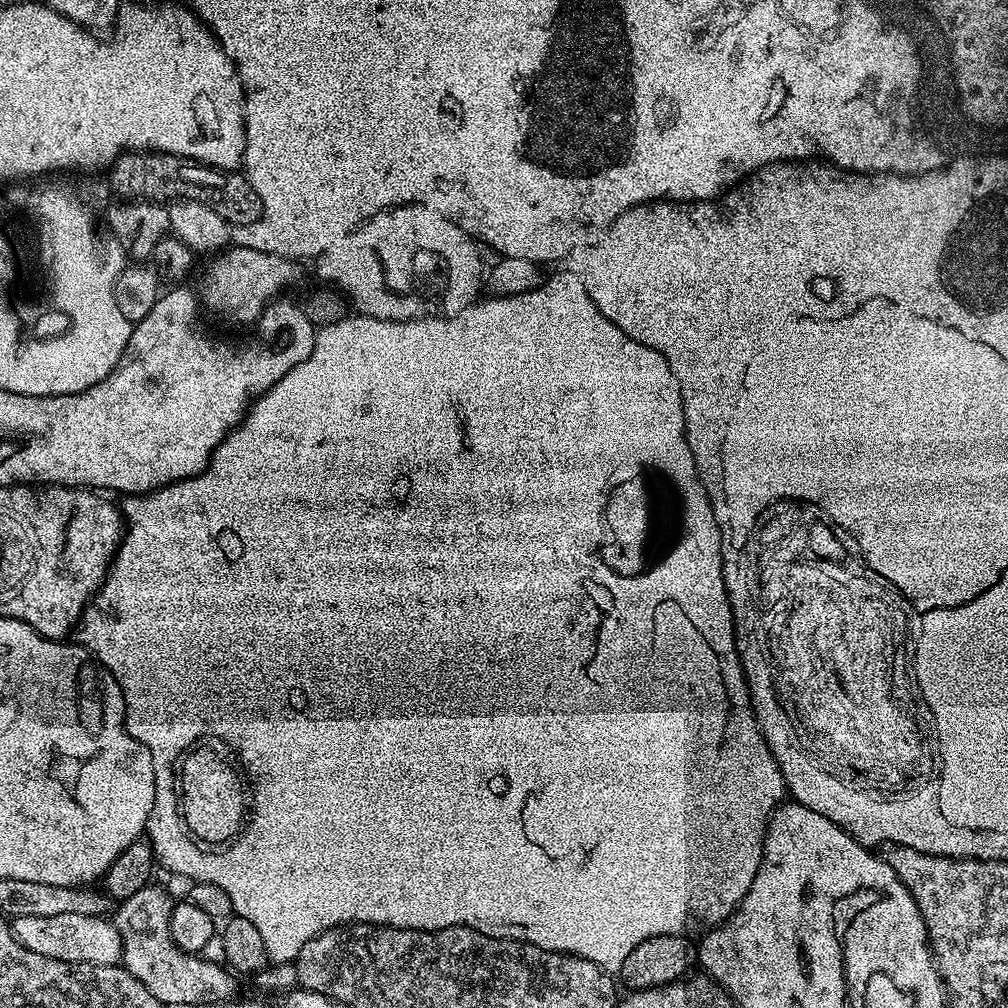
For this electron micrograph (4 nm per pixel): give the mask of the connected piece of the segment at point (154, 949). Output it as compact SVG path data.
M155 886L138 890L138 894L129 900L119 901L117 908L120 909L115 909L114 923L124 947L123 967L166 1006L174 1003L222 1003L233 999L237 995L237 977L227 967L208 964L199 955L182 951L172 940L172 906L173 901Z

